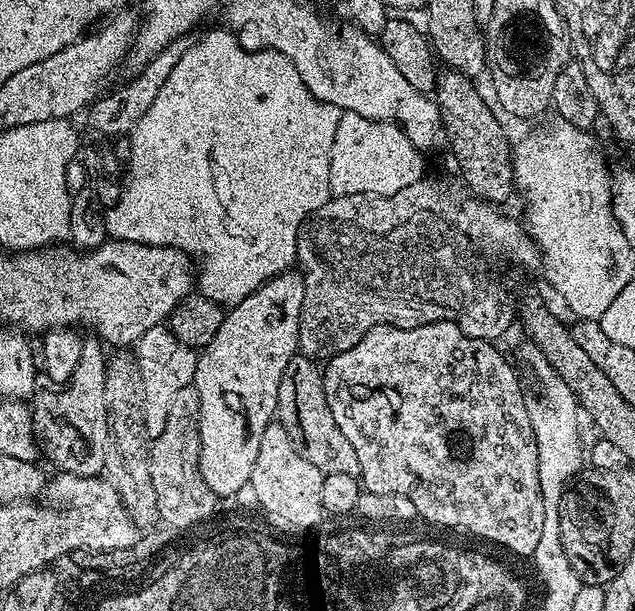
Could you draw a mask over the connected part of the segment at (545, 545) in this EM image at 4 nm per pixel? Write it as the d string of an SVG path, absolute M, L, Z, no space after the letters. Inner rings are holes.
M524 341L519 350L522 360L531 368L536 378L543 384L545 404L535 401L529 407L529 420L533 428L534 441L537 442L539 485L545 506L545 519L541 525L541 542L533 557L535 568L539 571L542 587L548 592L560 592L565 586L563 562L565 554L559 546L559 502L566 489L565 468L577 468L585 462L585 450L581 448L581 409L579 402L567 383L556 374L541 350L531 341Z

